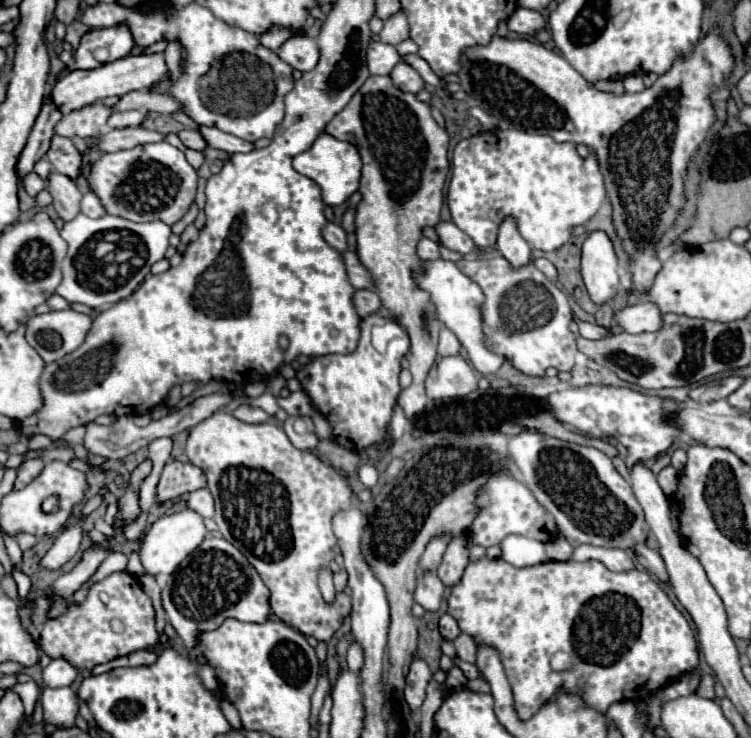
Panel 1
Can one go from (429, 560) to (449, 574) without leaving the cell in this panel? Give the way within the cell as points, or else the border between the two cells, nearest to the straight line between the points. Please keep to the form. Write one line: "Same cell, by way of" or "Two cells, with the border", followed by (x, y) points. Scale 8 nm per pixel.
Two cells, with the border (436, 571), (437, 567), (441, 564), (443, 555), (445, 554), (447, 545), (449, 544), (449, 541), (452, 539), (452, 536)

